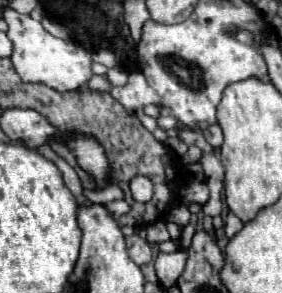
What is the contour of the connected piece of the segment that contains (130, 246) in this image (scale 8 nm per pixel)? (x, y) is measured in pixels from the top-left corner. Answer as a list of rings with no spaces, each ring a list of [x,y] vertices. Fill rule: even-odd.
[[[131,234],[127,236],[127,250],[129,250],[129,256],[135,264],[147,264],[153,260],[153,254],[151,254],[151,246],[147,244],[145,238],[141,238],[139,234]]]

